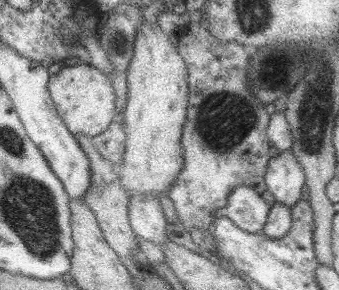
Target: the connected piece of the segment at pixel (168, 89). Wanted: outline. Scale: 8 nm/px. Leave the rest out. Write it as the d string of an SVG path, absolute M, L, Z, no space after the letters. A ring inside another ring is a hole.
M146 20L137 30L133 53L127 70L128 99L123 119L125 152L121 165L117 165L117 173L129 196L147 194L159 199L160 193L167 193L172 188L174 179L185 165L185 152L181 148L180 139L189 108L188 67L178 47L175 47L161 26L149 24Z

